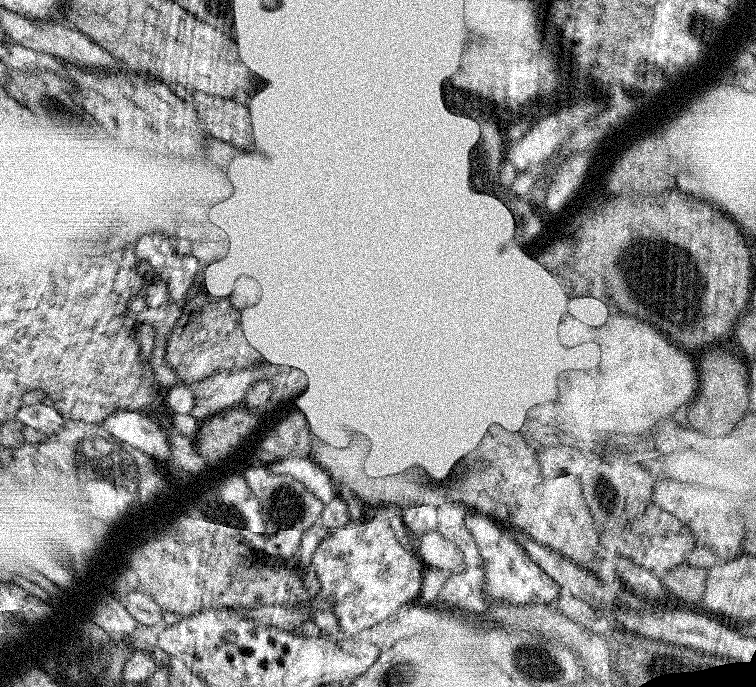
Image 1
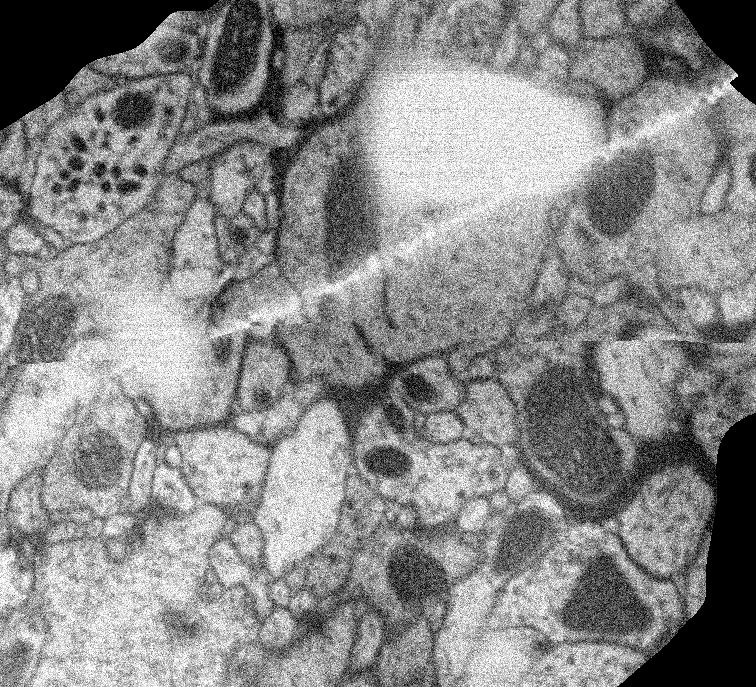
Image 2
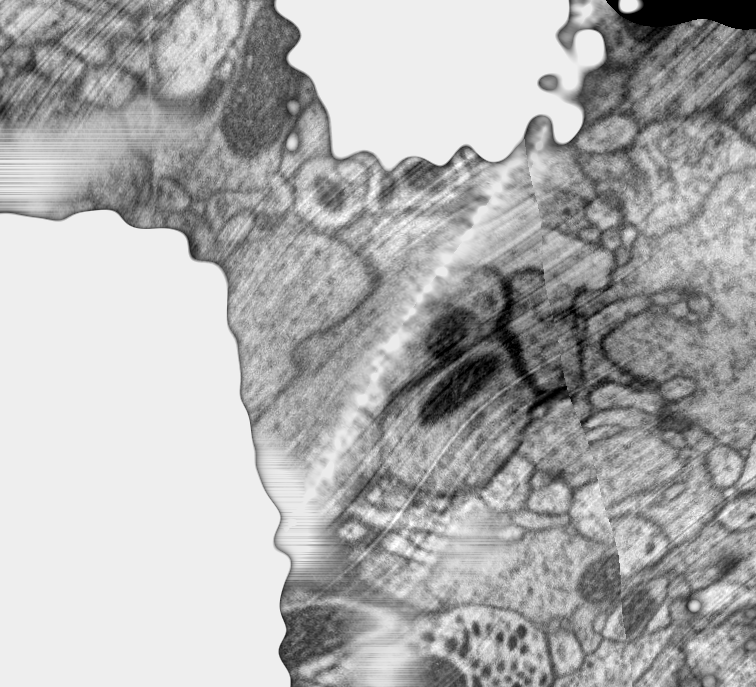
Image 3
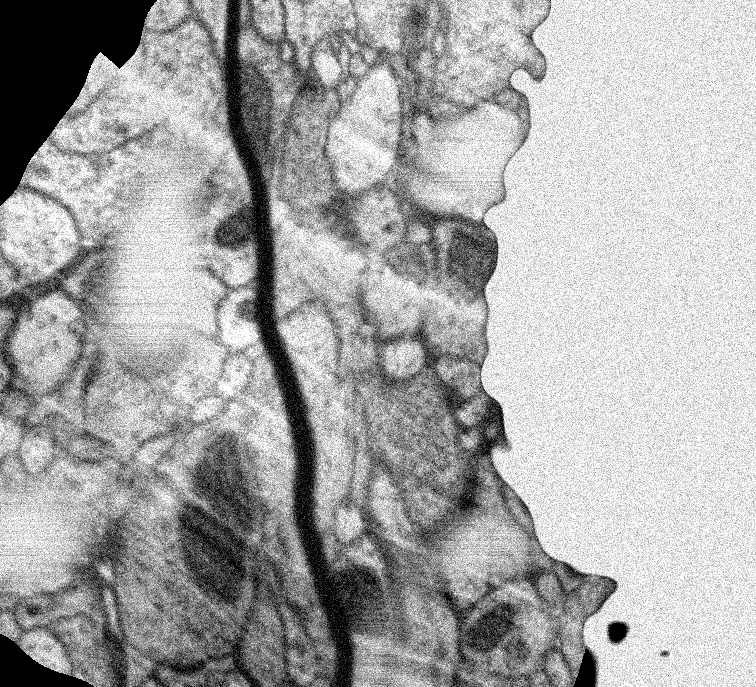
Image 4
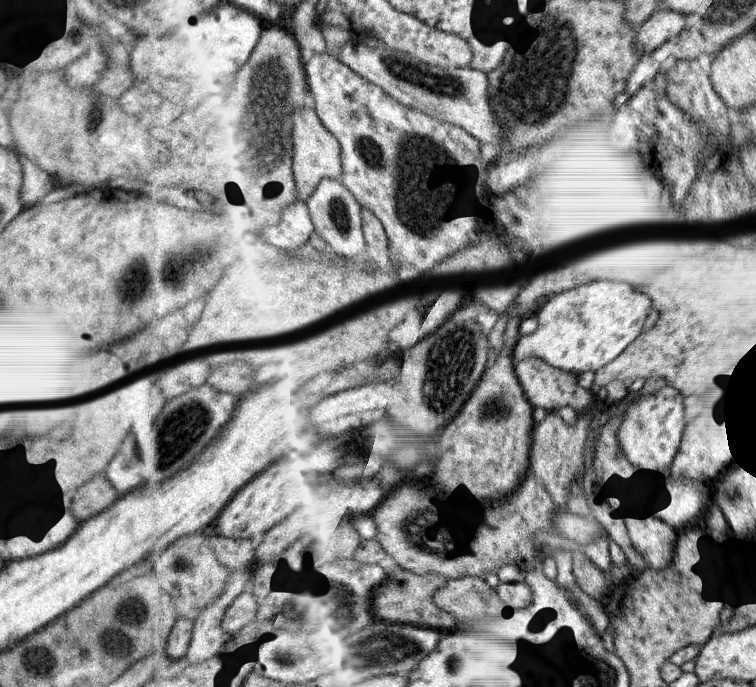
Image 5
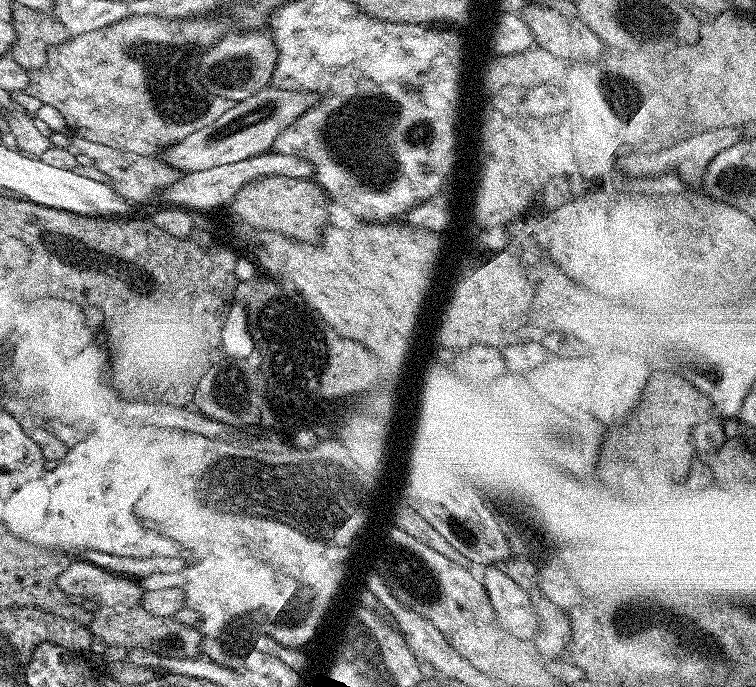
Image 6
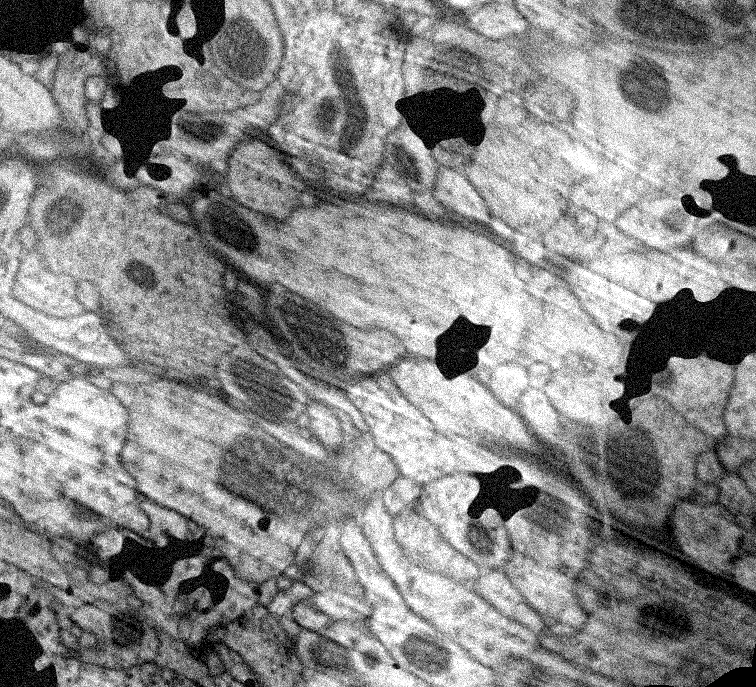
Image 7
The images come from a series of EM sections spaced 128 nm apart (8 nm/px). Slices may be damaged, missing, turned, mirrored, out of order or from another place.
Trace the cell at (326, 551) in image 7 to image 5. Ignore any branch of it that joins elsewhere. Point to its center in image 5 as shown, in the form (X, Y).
(404, 602)

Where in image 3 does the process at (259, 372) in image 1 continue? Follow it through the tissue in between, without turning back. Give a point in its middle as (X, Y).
(543, 313)

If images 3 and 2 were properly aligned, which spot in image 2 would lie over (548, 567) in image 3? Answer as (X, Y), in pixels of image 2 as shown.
(111, 291)

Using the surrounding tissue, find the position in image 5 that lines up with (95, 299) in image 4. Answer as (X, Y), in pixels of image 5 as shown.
(259, 75)

